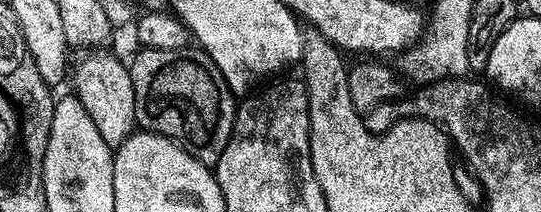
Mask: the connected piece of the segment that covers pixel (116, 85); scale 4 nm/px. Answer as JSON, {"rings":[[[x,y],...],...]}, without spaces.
{"rings":[[[92,54],[92,57],[77,70],[74,95],[77,100],[82,102],[82,106],[86,106],[86,114],[90,114],[94,126],[98,126],[98,134],[102,134],[102,142],[106,142],[115,150],[122,142],[126,142],[126,138],[132,135],[137,127],[136,111],[134,110],[134,82],[129,65],[123,59],[112,54],[100,55],[104,54]]]}

